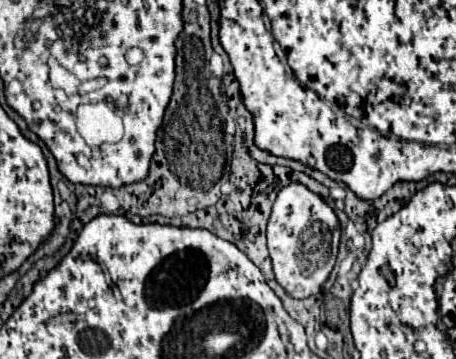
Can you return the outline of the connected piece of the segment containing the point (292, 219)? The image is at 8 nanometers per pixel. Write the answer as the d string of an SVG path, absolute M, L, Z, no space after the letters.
M290 183L280 189L272 215L268 219L268 249L276 281L296 299L320 293L338 253L340 223L334 209L302 183Z

